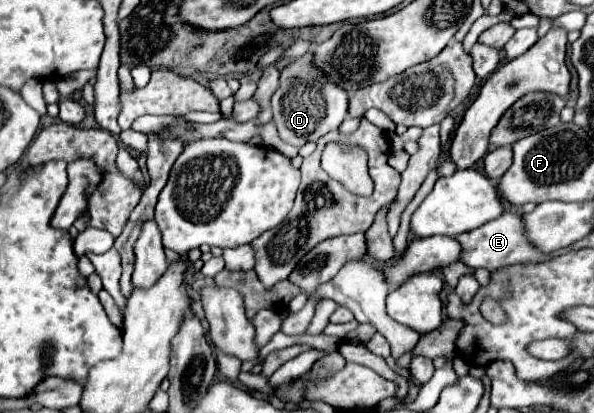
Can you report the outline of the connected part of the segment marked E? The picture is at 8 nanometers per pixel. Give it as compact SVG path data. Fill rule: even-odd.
M502 213L498 219L488 221L488 223L484 223L484 225L478 227L478 229L472 229L472 231L466 231L466 233L456 235L456 241L458 241L460 247L462 247L460 261L462 261L466 267L470 267L470 269L480 269L480 267L482 267L482 269L488 269L490 273L494 273L494 271L498 271L498 269L502 269L502 267L518 265L518 263L544 263L546 259L550 259L550 257L546 257L546 255L540 255L536 249L532 249L532 245L524 239L522 217L516 215L516 213Z

